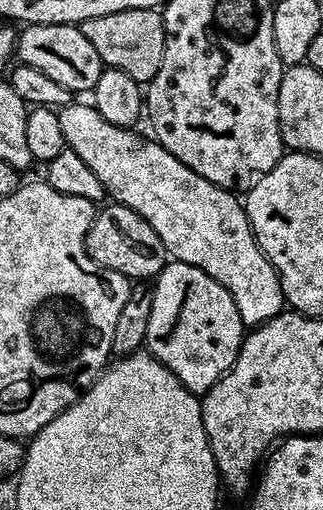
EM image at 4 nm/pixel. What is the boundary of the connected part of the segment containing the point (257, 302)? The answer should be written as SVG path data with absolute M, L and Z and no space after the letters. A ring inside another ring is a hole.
M67 102L58 111L58 116L60 127L64 129L67 148L83 158L84 163L96 173L96 177L100 177L100 183L104 185L107 196L113 202L140 213L140 217L144 217L144 221L148 221L148 225L156 229L160 241L177 262L198 267L208 273L208 277L224 285L224 289L232 293L232 301L236 301L243 328L259 327L261 323L267 323L269 319L281 313L284 300L278 274L255 241L243 200L239 196L237 199L233 190L216 185L200 177L200 173L188 169L184 161L172 157L172 153L168 153L168 149L164 149L164 145L160 145L157 139L145 139L144 136L137 135L137 130L112 125L112 121L104 121L104 117L100 117L98 110L89 102Z

